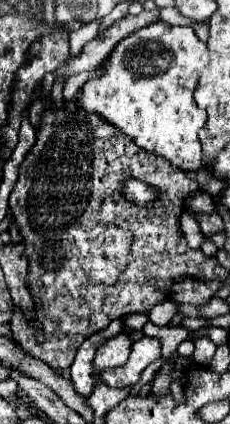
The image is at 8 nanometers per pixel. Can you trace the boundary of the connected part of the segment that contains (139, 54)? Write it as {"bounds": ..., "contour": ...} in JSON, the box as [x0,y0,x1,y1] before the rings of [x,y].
{"bounds":[78,21,208,171],"contour":[[[156,21],[144,29],[134,31],[114,47],[104,67],[104,75],[90,79],[82,87],[78,105],[88,113],[100,113],[108,123],[122,129],[138,147],[166,157],[170,163],[174,163],[174,167],[184,171],[198,171],[202,167],[202,143],[198,139],[198,131],[206,123],[206,113],[196,105],[194,89],[198,85],[200,71],[206,65],[208,47],[196,37],[192,27],[174,27],[164,21]]]}

